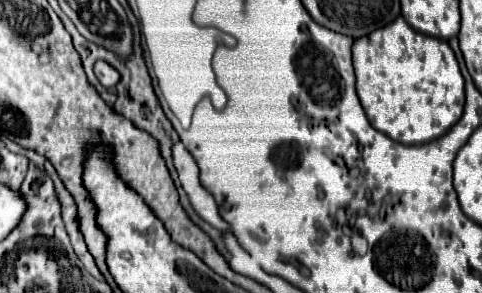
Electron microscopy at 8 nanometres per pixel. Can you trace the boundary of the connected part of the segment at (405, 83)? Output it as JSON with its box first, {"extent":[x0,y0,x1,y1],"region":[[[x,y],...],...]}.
{"extent":[353,17,465,145],"region":[[[403,17],[353,45],[357,95],[369,123],[405,145],[429,143],[443,137],[463,115],[465,81],[447,41],[413,31]]]}

